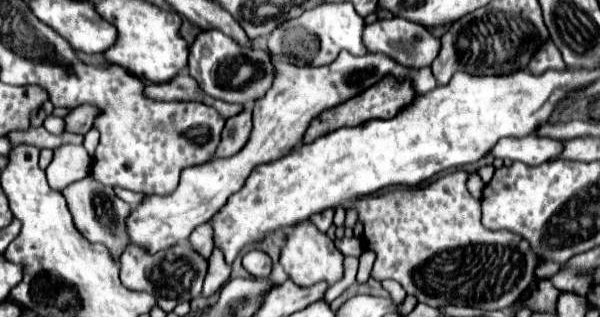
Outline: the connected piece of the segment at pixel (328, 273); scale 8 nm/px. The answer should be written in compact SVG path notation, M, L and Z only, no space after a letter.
M310 221L296 225L294 231L288 235L286 245L282 247L280 265L286 271L286 275L300 287L310 287L316 285L318 281L334 285L344 277L344 255L336 249L334 241L328 239L328 235L320 233Z

